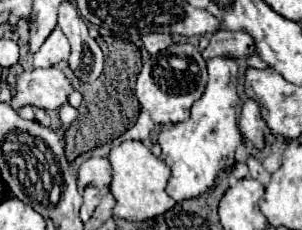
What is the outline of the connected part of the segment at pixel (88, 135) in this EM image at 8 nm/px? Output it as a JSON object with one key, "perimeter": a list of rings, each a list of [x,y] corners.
{"perimeter":[[[114,35],[99,36],[96,42],[104,51],[106,63],[102,75],[91,83],[82,83],[69,69],[67,61],[61,61],[56,66],[64,72],[72,86],[82,93],[82,105],[78,107],[80,117],[76,117],[70,127],[66,129],[66,157],[74,161],[78,155],[110,143],[112,139],[120,137],[126,129],[130,129],[140,113],[140,103],[135,96],[137,75],[143,65],[138,47],[132,41]]]}

